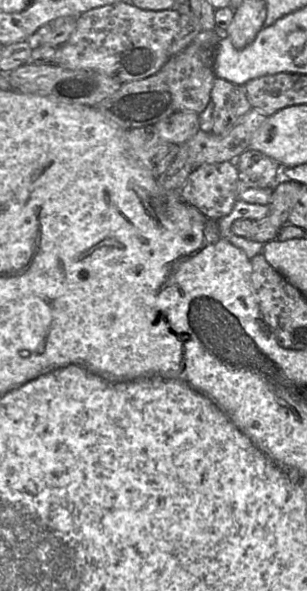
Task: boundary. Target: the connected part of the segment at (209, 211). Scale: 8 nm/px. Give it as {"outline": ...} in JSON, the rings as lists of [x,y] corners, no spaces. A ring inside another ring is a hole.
{"outline":[[[231,161],[204,164],[193,169],[179,195],[207,218],[218,220],[228,215],[238,200],[239,179]]]}

